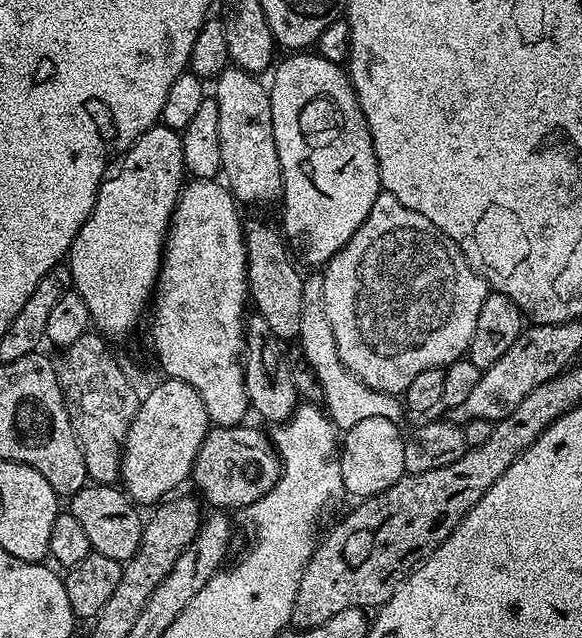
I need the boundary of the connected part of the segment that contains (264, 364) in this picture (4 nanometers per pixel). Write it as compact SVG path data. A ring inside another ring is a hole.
M254 313L246 320L246 350L244 352L244 381L246 392L253 414L260 418L267 419L270 425L277 425L292 418L294 411L300 406L300 398L293 384L293 373L291 364L287 361L286 355L282 352L283 344L272 333L272 328L264 317Z

